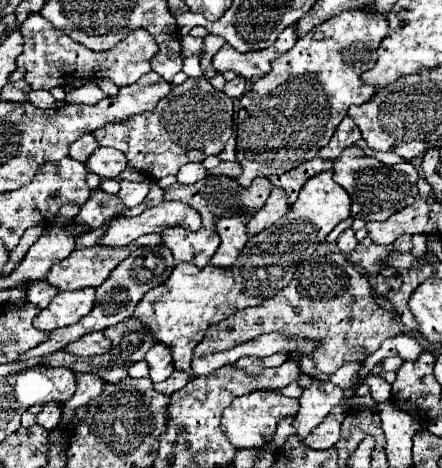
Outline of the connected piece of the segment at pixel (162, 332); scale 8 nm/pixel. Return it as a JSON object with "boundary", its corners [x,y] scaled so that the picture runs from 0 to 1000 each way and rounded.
{"boundary":[[[740,363],[699,380],[658,449],[627,470],[622,491],[613,483],[613,491],[595,491],[572,504],[541,543],[523,581],[495,577],[477,564],[459,577],[423,560],[400,564],[364,611],[328,628],[296,679],[319,684],[342,718],[387,748],[396,791],[432,791],[437,744],[455,731],[473,692],[491,692],[518,679],[532,662],[581,654],[600,637],[631,628],[631,620],[640,620],[658,598],[672,564],[695,556],[735,504],[771,470],[794,462],[790,415],[781,415],[781,402],[762,397],[749,376],[749,363]]]}

